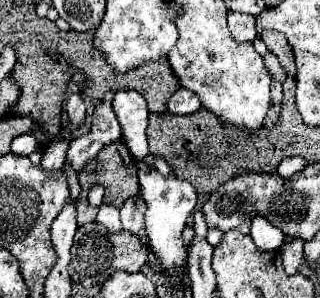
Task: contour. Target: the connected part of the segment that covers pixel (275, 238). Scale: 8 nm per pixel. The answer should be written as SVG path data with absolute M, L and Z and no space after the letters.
M261 215L252 218L250 235L252 235L256 247L262 251L276 251L284 245L282 231L276 229L272 223L268 223L268 219L264 219L264 216Z

